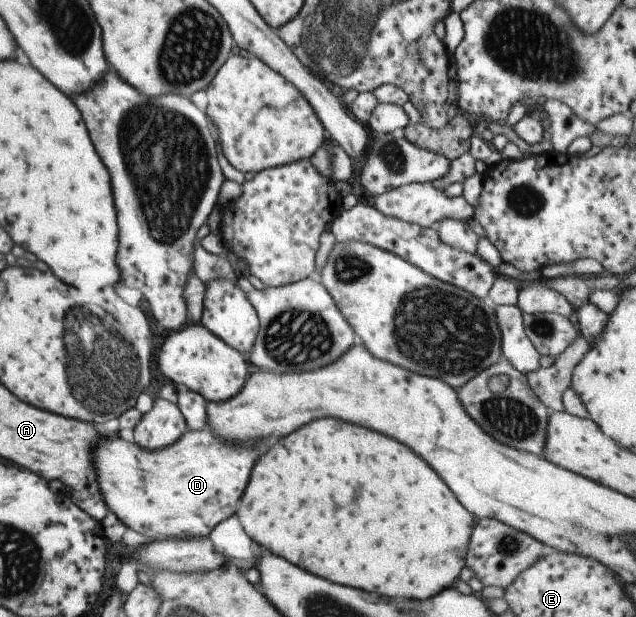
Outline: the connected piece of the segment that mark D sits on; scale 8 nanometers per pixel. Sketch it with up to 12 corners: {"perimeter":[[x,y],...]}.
{"perimeter":[[184,431],[92,449],[104,503],[146,537],[208,535],[254,447]]}

